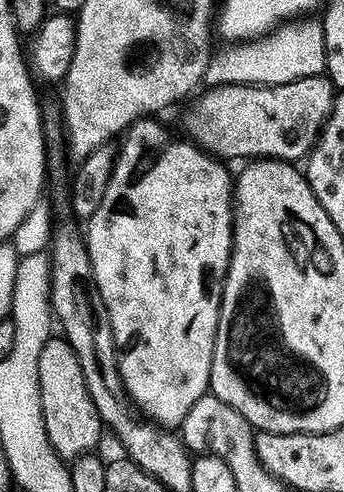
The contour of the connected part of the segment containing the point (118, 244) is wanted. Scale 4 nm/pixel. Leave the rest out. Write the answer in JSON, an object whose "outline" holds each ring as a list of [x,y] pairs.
{"outline":[[[144,118],[136,120],[126,132],[122,133],[121,141],[115,157],[115,169],[109,180],[108,189],[97,207],[96,213],[85,224],[85,239],[87,253],[93,266],[95,290],[103,310],[107,313],[107,321],[113,330],[115,353],[119,356],[119,378],[123,382],[124,393],[132,405],[148,421],[162,426],[167,430],[178,429],[189,406],[199,404],[202,396],[208,395],[211,387],[211,363],[215,353],[215,335],[219,321],[220,291],[215,287],[208,290],[205,284],[207,272],[213,273],[215,281],[223,279],[223,273],[229,266],[231,257],[231,229],[233,227],[233,172],[226,168],[222,159],[216,158],[210,152],[203,151],[198,144],[190,139],[171,140],[171,136],[158,124],[158,119]]]}

